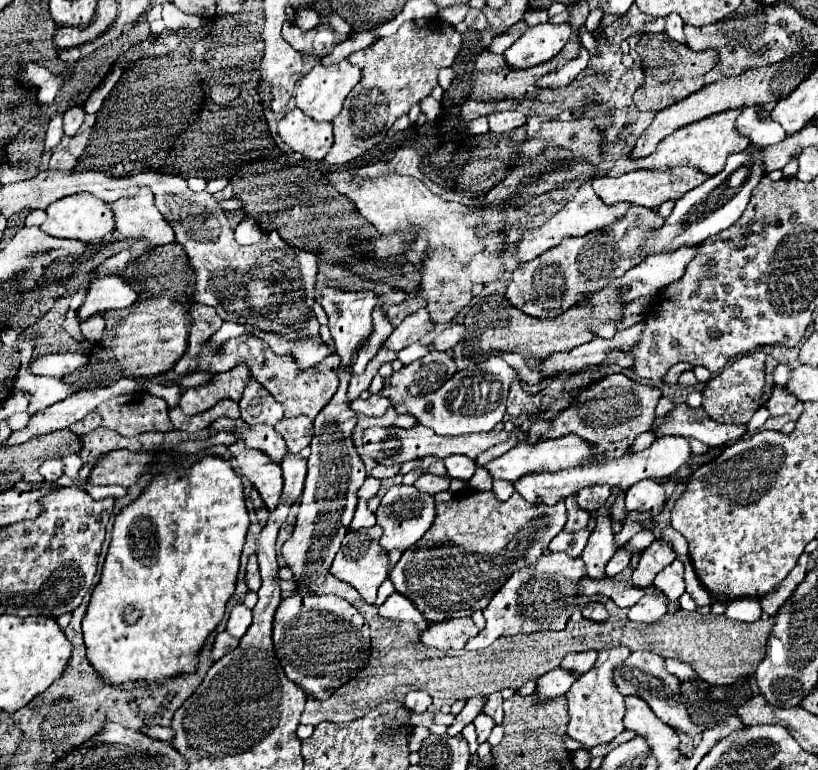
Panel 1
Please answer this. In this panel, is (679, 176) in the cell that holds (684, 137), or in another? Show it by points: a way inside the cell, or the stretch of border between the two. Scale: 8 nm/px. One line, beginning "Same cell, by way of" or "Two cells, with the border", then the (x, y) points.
Two cells, with the border (605, 176), (618, 178), (633, 170), (667, 169), (668, 167), (675, 166), (697, 168), (698, 171), (704, 172), (709, 176)

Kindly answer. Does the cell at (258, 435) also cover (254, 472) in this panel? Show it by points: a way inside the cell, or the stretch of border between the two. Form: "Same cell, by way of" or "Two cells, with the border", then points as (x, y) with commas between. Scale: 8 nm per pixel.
Two cells, with the border (240, 439), (249, 448), (261, 450), (274, 463), (281, 465)

